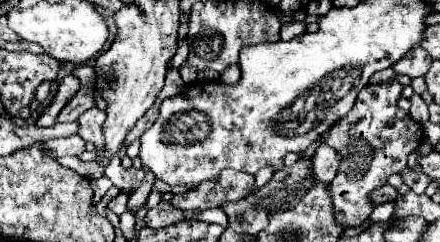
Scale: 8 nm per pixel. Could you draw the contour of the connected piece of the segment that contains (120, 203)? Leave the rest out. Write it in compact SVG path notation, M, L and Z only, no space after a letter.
M120 192L118 196L114 196L114 198L108 202L108 208L120 216L124 210L128 210L126 204L128 204L128 196L126 196L124 192Z

